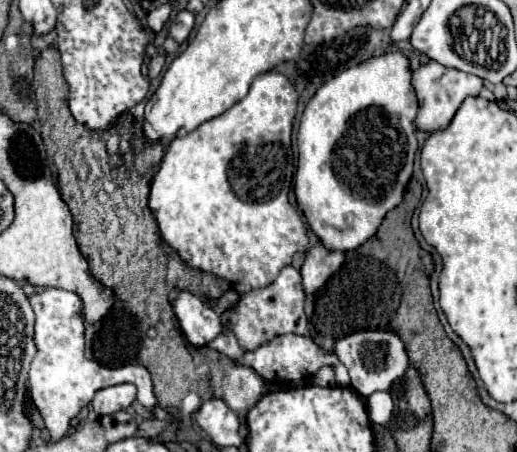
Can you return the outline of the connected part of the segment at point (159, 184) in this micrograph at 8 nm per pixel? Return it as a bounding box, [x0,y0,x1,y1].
[149,71,309,299]

